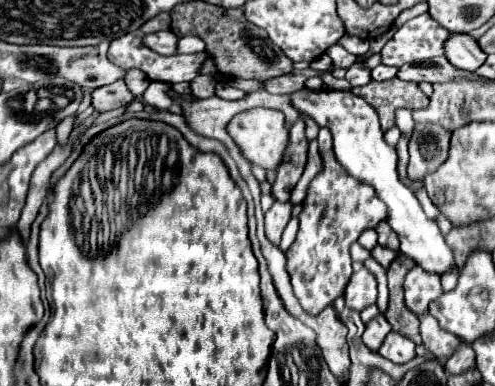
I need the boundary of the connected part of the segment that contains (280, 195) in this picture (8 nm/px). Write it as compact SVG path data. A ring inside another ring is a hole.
M297 119L291 129L289 129L289 145L285 149L285 155L281 159L281 167L277 167L277 177L271 185L271 191L275 195L277 201L289 201L289 195L291 195L291 189L295 187L295 183L299 181L301 173L303 173L303 167L305 167L305 161L307 161L307 139L305 139L305 121L303 119Z

